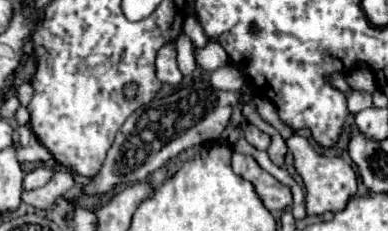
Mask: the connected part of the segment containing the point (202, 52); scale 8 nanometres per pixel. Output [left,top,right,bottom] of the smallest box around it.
[195,41,231,73]

